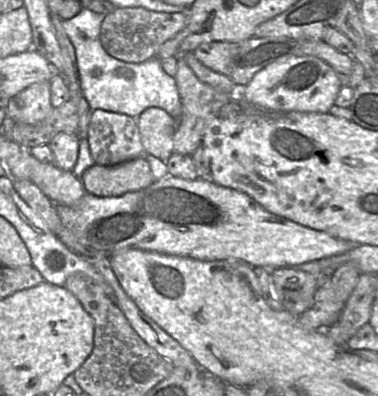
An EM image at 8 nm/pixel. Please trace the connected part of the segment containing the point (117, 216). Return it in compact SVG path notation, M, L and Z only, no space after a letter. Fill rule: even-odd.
M167 176L164 179L160 179L160 180L156 180L154 181L150 186L139 190L139 191L135 191L135 192L129 192L126 193L124 195L121 196L114 196L114 197L98 197L98 196L94 196L92 194L86 193L81 200L74 204L74 205L61 205L61 204L55 204L56 205L56 210L57 213L59 215L59 218L61 220L62 223L62 228L60 230L60 233L57 235L57 237L61 240L61 242L73 253L81 256L82 258L101 258L101 257L108 257L110 258L111 256L113 256L114 254L122 251L122 250L126 250L126 249L140 249L140 250L145 250L145 251L150 251L150 252L156 252L156 253L160 253L160 254L165 254L165 255L173 255L173 256L181 256L181 257L188 257L188 258L192 258L192 259L197 259L197 260L201 260L201 261L214 261L214 260L239 260L239 261L244 261L246 263L248 263L250 266L252 267L263 267L263 268L280 268L280 267L286 267L286 266L294 266L294 265L298 265L300 263L305 263L305 262L309 262L309 261L313 261L316 259L321 259L324 257L330 257L330 256L334 256L334 255L339 255L339 254L343 254L349 250L351 250L355 245L360 245L360 244L355 244L351 241L347 241L347 240L343 240L343 239L339 239L336 237L333 237L331 235L329 235L328 233L324 232L324 231L319 231L304 225L301 225L295 221L292 221L290 219L284 218L282 216L276 215L274 213L271 213L269 211L267 211L264 207L262 207L259 203L257 203L253 198L251 198L248 194L230 188L230 187L225 187L225 186L221 186L215 182L213 182L212 180L210 180L210 178L208 179L194 179L194 180L189 180L189 179L183 179L183 178L177 178L177 177L173 177L173 176Z

